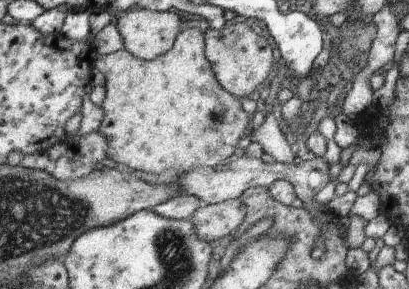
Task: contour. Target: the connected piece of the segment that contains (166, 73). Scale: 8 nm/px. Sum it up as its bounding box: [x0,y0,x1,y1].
[95,27,252,173]

